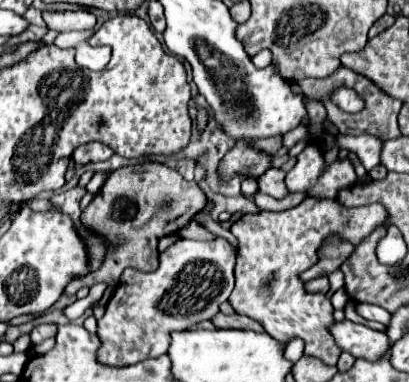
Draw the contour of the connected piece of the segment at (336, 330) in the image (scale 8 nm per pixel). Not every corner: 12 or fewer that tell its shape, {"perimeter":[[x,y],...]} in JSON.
{"perimeter":[[348,319],[328,327],[336,345],[372,361],[390,349],[384,331]]}

